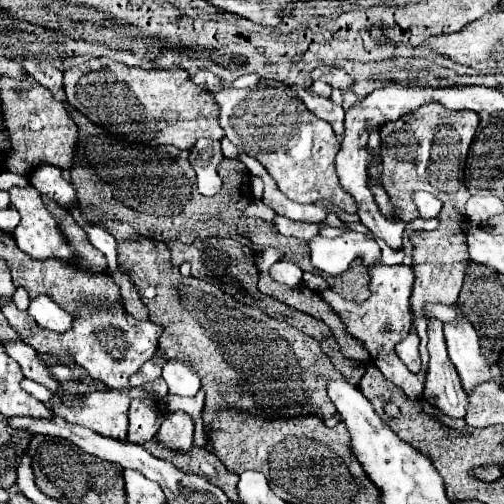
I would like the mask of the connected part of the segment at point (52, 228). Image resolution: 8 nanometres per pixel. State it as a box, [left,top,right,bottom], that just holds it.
[9,187,77,265]

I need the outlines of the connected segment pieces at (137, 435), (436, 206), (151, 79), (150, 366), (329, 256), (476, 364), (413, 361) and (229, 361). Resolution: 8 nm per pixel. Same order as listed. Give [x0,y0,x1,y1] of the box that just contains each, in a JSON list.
[[127,399,163,445],[413,191,443,219],[63,57,225,149],[129,359,161,387],[309,225,381,275],[445,311,493,395],[395,333,421,373],[105,221,337,443]]

